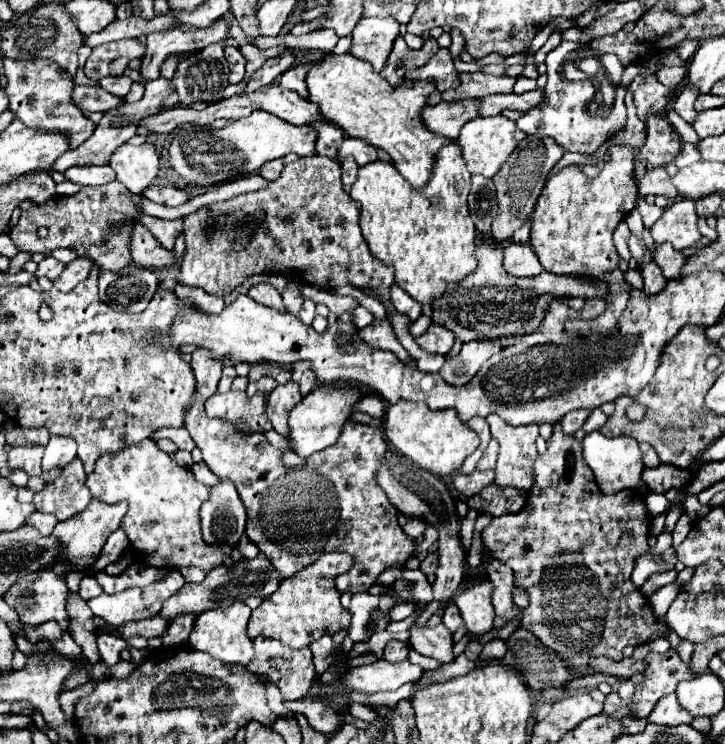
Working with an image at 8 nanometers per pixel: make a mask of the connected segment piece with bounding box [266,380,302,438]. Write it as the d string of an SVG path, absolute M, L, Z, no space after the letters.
M292 380L288 384L276 386L270 396L268 396L268 404L266 404L266 414L272 422L272 428L286 438L288 436L288 412L300 404L302 394L298 392L298 384L294 384Z

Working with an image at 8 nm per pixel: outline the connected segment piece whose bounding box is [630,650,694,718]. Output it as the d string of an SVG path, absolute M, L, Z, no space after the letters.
M668 650L666 654L650 654L650 668L644 672L644 682L634 692L634 704L630 716L648 718L656 702L674 692L676 684L682 680L692 680L692 672L688 672L688 664L684 664L676 650Z

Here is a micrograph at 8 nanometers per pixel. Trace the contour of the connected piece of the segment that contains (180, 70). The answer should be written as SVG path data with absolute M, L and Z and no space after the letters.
M212 44L198 54L196 62L178 62L172 82L184 106L204 110L208 104L222 100L230 72L222 48L224 44Z

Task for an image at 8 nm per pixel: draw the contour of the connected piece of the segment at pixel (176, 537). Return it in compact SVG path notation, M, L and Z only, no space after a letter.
M150 438L118 454L102 456L94 472L88 474L86 486L94 498L108 504L128 500L130 508L122 520L122 528L142 560L154 568L176 566L186 582L200 583L212 568L222 564L224 554L232 550L226 544L216 546L202 540L198 510L208 498L208 486L196 482L188 468L178 466Z

